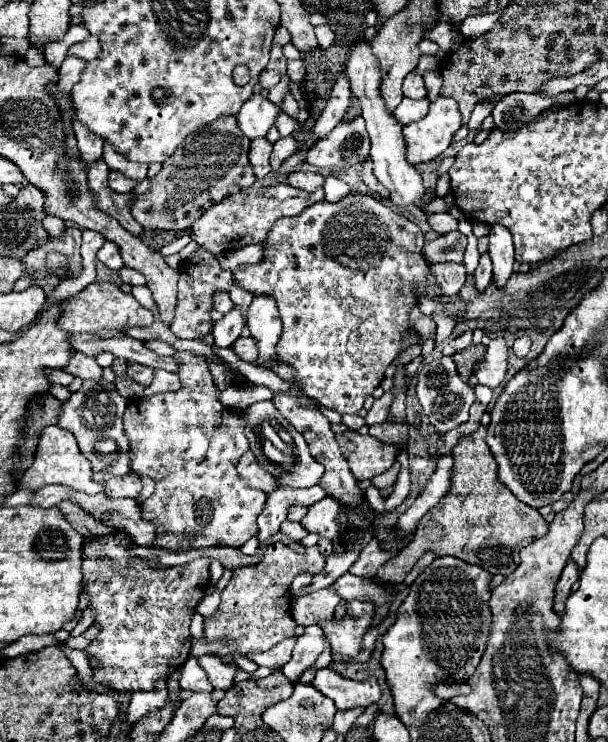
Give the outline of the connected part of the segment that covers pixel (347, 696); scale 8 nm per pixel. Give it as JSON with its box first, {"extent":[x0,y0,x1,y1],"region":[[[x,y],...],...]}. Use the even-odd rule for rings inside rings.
{"extent":[312,669,380,711],"region":[[[320,669],[312,681],[320,693],[330,697],[338,711],[356,709],[356,707],[368,707],[372,703],[378,703],[380,699],[380,687],[376,683],[376,677],[366,677],[364,681],[352,681],[340,677],[332,669]]]}

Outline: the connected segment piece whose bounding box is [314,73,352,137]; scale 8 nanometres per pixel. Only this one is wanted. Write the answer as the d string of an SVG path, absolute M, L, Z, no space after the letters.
M340 73L334 87L332 87L332 95L328 99L326 109L322 111L320 119L314 125L314 135L326 137L344 119L344 115L350 107L350 99L352 99L352 91L350 91L348 77L344 73Z

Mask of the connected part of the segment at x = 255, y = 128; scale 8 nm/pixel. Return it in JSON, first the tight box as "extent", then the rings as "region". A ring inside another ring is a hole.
{"extent":[236,95,278,139],"region":[[[252,95],[242,105],[236,119],[238,119],[238,125],[246,137],[258,139],[270,131],[274,119],[276,119],[276,113],[278,113],[278,107],[272,105],[266,97]]]}

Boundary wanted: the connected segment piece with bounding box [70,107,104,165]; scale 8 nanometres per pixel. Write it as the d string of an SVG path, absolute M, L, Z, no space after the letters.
M74 107L70 109L70 115L72 115L72 121L74 121L74 133L76 133L76 141L78 141L80 155L82 155L82 159L90 165L92 161L98 161L98 159L102 157L104 139L100 139L96 133L88 131L86 125L82 127L82 123L78 121L78 117L76 117L76 113L74 113Z

